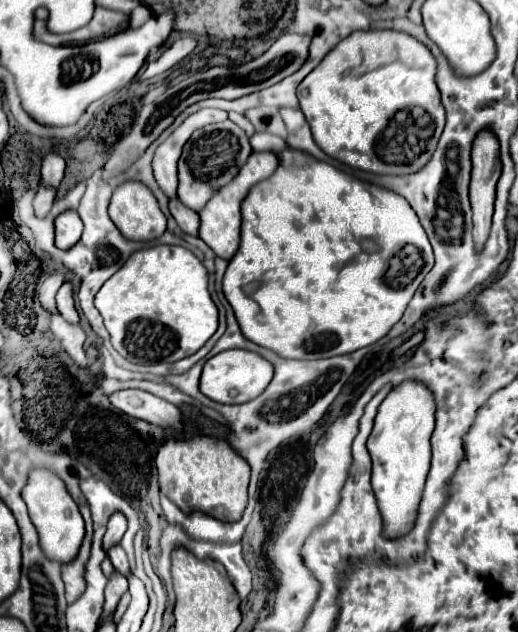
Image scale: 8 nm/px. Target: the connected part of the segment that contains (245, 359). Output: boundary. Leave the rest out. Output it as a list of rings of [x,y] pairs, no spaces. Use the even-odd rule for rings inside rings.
[[[225,350],[209,358],[203,366],[201,392],[219,404],[243,404],[259,396],[273,378],[273,366],[249,350]]]

